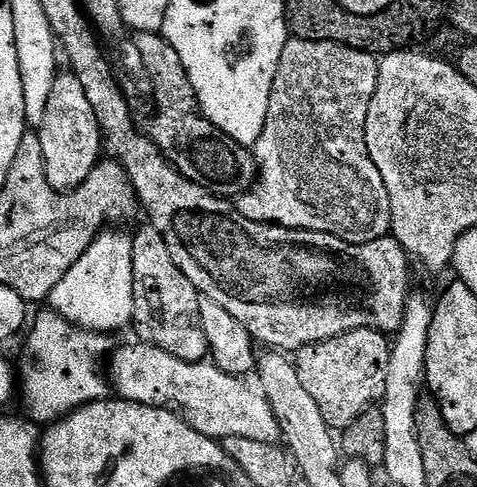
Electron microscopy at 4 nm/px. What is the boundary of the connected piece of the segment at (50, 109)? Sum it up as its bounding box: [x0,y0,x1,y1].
[38,73,102,192]

